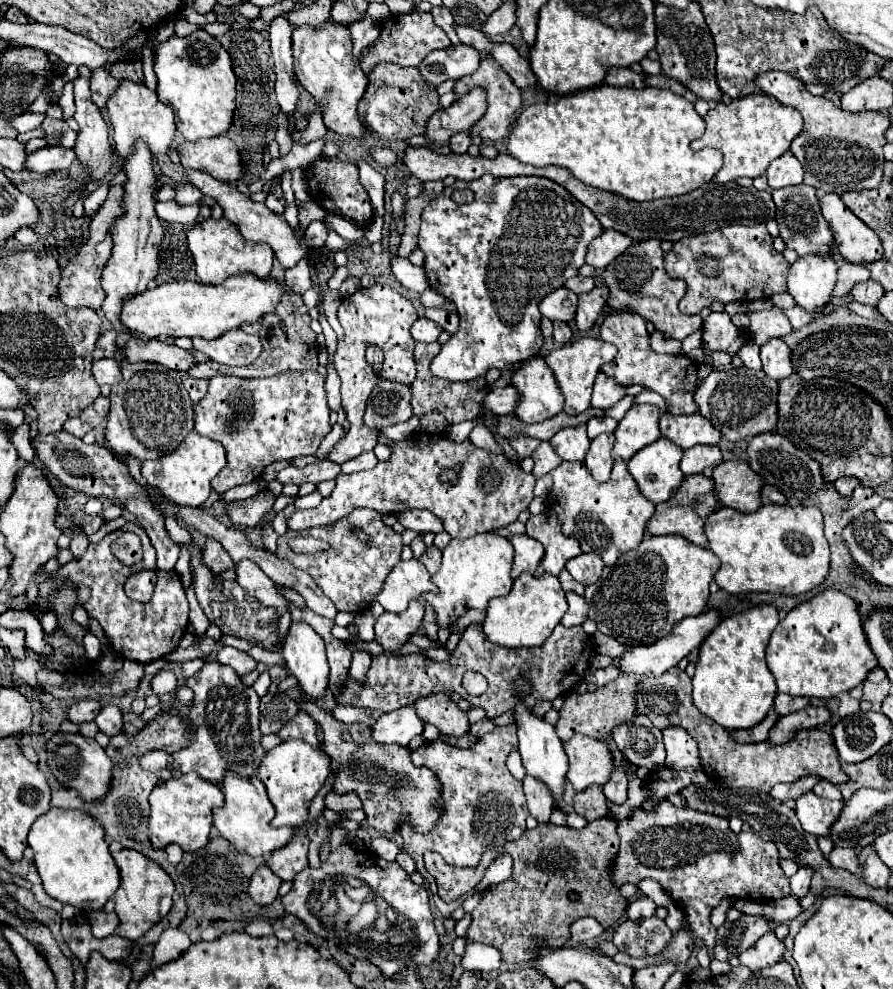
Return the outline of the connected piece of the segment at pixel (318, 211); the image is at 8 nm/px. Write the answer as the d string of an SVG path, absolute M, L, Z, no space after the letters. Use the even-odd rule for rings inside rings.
M307 200L307 202L299 204L299 224L303 228L307 228L309 222L313 222L313 220L323 220L325 214L327 214L327 210L321 208L315 200Z

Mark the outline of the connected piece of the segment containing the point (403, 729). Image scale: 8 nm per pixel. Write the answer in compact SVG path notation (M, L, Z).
M413 706L399 708L395 712L383 714L371 728L371 738L379 744L399 744L407 746L411 738L423 732L423 720L415 714Z

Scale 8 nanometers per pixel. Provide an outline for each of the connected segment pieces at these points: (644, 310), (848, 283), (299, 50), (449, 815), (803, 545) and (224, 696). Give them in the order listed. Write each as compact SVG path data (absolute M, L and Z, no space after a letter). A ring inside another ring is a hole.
M651 238L651 240L641 240L633 242L621 256L617 256L603 272L601 272L601 284L609 288L609 300L607 304L613 310L619 310L623 306L635 308L639 316L643 316L647 322L653 322L653 326L663 332L665 336L683 340L695 330L703 326L701 316L683 316L677 308L679 300L685 294L685 282L683 280L673 280L663 266L663 250L661 250L661 240Z
M843 258L837 260L839 262L839 278L837 278L837 286L833 296L843 296L845 292L849 292L857 282L869 280L869 270L863 264L851 264Z
M335 20L325 22L321 28L301 26L293 30L293 66L299 84L317 100L325 102L327 108L323 112L323 122L329 130L343 136L361 138L365 128L357 116L357 100L363 96L367 88L367 78L363 76L357 58L353 56L351 32L345 24ZM325 90L331 90L329 94Z
M509 724L503 728L495 728L493 732L485 734L477 740L471 748L457 748L449 746L441 740L429 742L419 746L411 752L413 766L429 768L435 772L437 780L441 782L441 812L437 824L425 832L427 840L431 840L431 848L427 848L427 840L419 840L419 832L409 822L403 822L399 832L405 840L403 850L417 862L417 870L425 876L429 882L431 896L435 900L435 906L444 917L450 918L455 909L462 906L464 900L475 893L467 892L457 900L443 902L439 898L437 884L433 876L427 872L423 855L425 850L433 850L445 858L447 864L453 866L477 866L481 854L487 848L503 846L509 840L519 838L525 832L525 818L529 816L523 784L511 776L511 772L505 766L505 758L509 752L517 750L517 726Z
M765 504L751 514L719 508L707 516L705 534L709 548L721 560L715 582L729 594L771 592L799 596L819 586L829 572L829 544L823 536L823 516L817 506Z
M205 662L199 672L195 672L193 676L187 678L187 686L195 692L195 698L193 698L195 704L193 704L193 708L185 708L181 714L189 716L191 726L195 730L195 740L191 740L191 744L187 748L173 752L173 760L179 764L179 770L183 774L195 772L201 778L211 780L215 784L221 782L225 770L239 772L239 776L243 776L243 778L253 776L265 754L265 750L259 744L261 732L259 732L259 696L257 696L257 692L251 686L245 686L235 676L235 670L231 670L229 666L223 666L221 662Z

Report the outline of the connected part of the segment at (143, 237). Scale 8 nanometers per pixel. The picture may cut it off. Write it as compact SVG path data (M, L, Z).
M141 140L135 144L133 152L123 158L123 170L127 180L123 182L123 216L115 216L109 234L113 238L113 250L111 256L103 268L103 280L101 286L105 290L105 302L101 310L105 312L105 318L113 324L113 328L119 334L131 334L123 322L121 322L121 308L123 302L145 292L149 284L159 274L159 248L163 242L163 224L155 212L155 196L159 194L159 188L155 186L159 182L155 172L155 160L151 150L147 150L147 144Z

